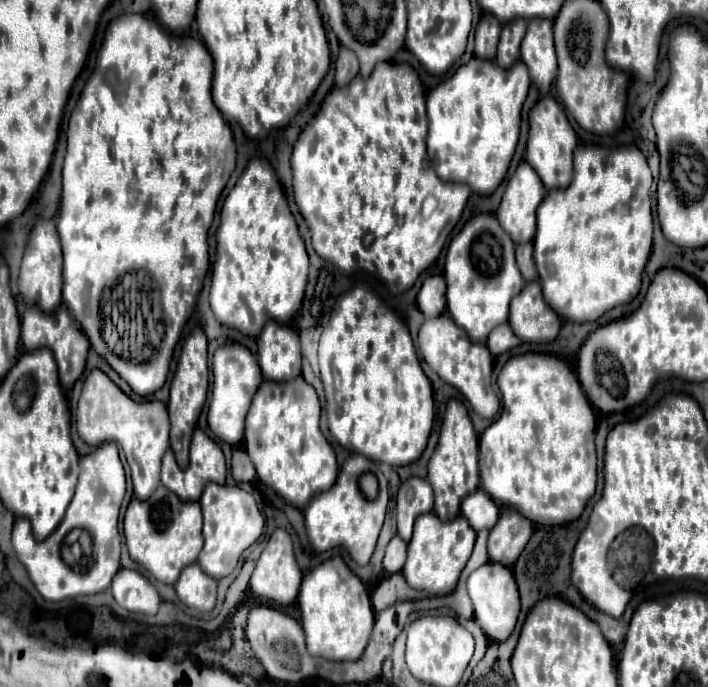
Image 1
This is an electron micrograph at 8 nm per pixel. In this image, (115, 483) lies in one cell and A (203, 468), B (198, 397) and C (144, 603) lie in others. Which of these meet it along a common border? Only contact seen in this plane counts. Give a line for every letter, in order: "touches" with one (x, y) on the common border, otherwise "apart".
A: apart
B: apart
C: touches (115, 573)

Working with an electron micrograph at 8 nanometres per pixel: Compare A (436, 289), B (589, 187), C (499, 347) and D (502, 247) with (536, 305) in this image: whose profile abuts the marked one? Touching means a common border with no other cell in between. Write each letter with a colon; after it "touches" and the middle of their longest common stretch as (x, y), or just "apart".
A: apart
B: touches (547, 303)
C: touches (514, 332)
D: touches (512, 300)

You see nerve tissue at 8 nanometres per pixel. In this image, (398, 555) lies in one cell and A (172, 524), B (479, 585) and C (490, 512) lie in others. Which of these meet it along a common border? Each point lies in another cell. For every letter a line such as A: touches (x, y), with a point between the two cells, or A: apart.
A: apart
B: apart
C: apart

